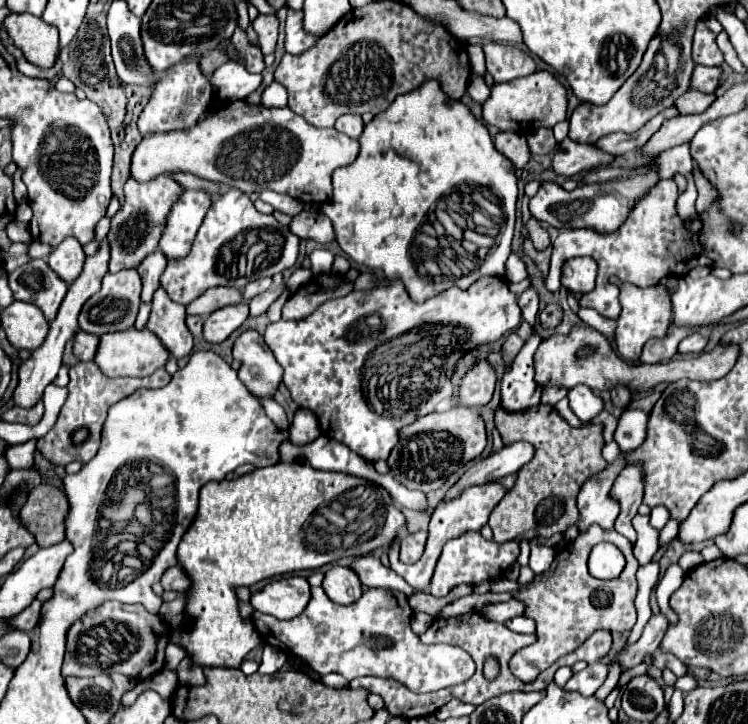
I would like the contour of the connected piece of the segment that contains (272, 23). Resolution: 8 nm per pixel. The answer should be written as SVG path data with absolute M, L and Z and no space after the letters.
M258 14L254 20L254 30L260 38L260 50L262 54L272 54L278 40L278 18L276 14Z

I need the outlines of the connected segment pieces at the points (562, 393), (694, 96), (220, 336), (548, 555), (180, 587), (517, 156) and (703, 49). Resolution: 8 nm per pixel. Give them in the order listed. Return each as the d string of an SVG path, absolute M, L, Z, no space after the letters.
M544 388L542 390L542 404L550 404L550 406L556 406L562 398L566 398L566 392L564 388Z
M688 90L684 92L684 96L680 96L680 100L674 100L674 106L678 108L680 114L698 114L698 112L704 112L714 98L716 98L714 94Z
M244 302L212 312L204 322L204 340L224 342L236 328L242 326L242 322L248 318L248 312L248 304Z
M538 538L530 540L530 562L538 560L538 574L542 574L550 568L550 564L554 560L554 554L556 554L556 550L542 544Z
M174 566L162 576L162 586L164 586L164 590L176 590L180 594L192 586L192 580L184 572L182 566Z
M498 132L494 136L494 146L498 152L502 152L516 168L524 168L530 160L530 148L526 142L526 136L516 132Z
M704 22L696 26L692 58L696 64L702 64L702 66L720 66L724 62L724 56L716 46L716 34L710 32Z

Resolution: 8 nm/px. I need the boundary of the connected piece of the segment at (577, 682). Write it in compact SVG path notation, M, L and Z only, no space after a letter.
M604 662L586 666L582 672L574 674L566 682L566 688L568 690L574 690L574 692L580 692L582 696L592 696L602 686L602 682L606 680L608 668L610 668L610 664L604 664Z

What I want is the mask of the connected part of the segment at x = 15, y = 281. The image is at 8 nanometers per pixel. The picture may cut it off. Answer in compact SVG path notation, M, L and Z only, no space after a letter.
M32 260L20 266L8 276L8 286L16 300L36 304L46 320L56 316L68 288L44 260Z

